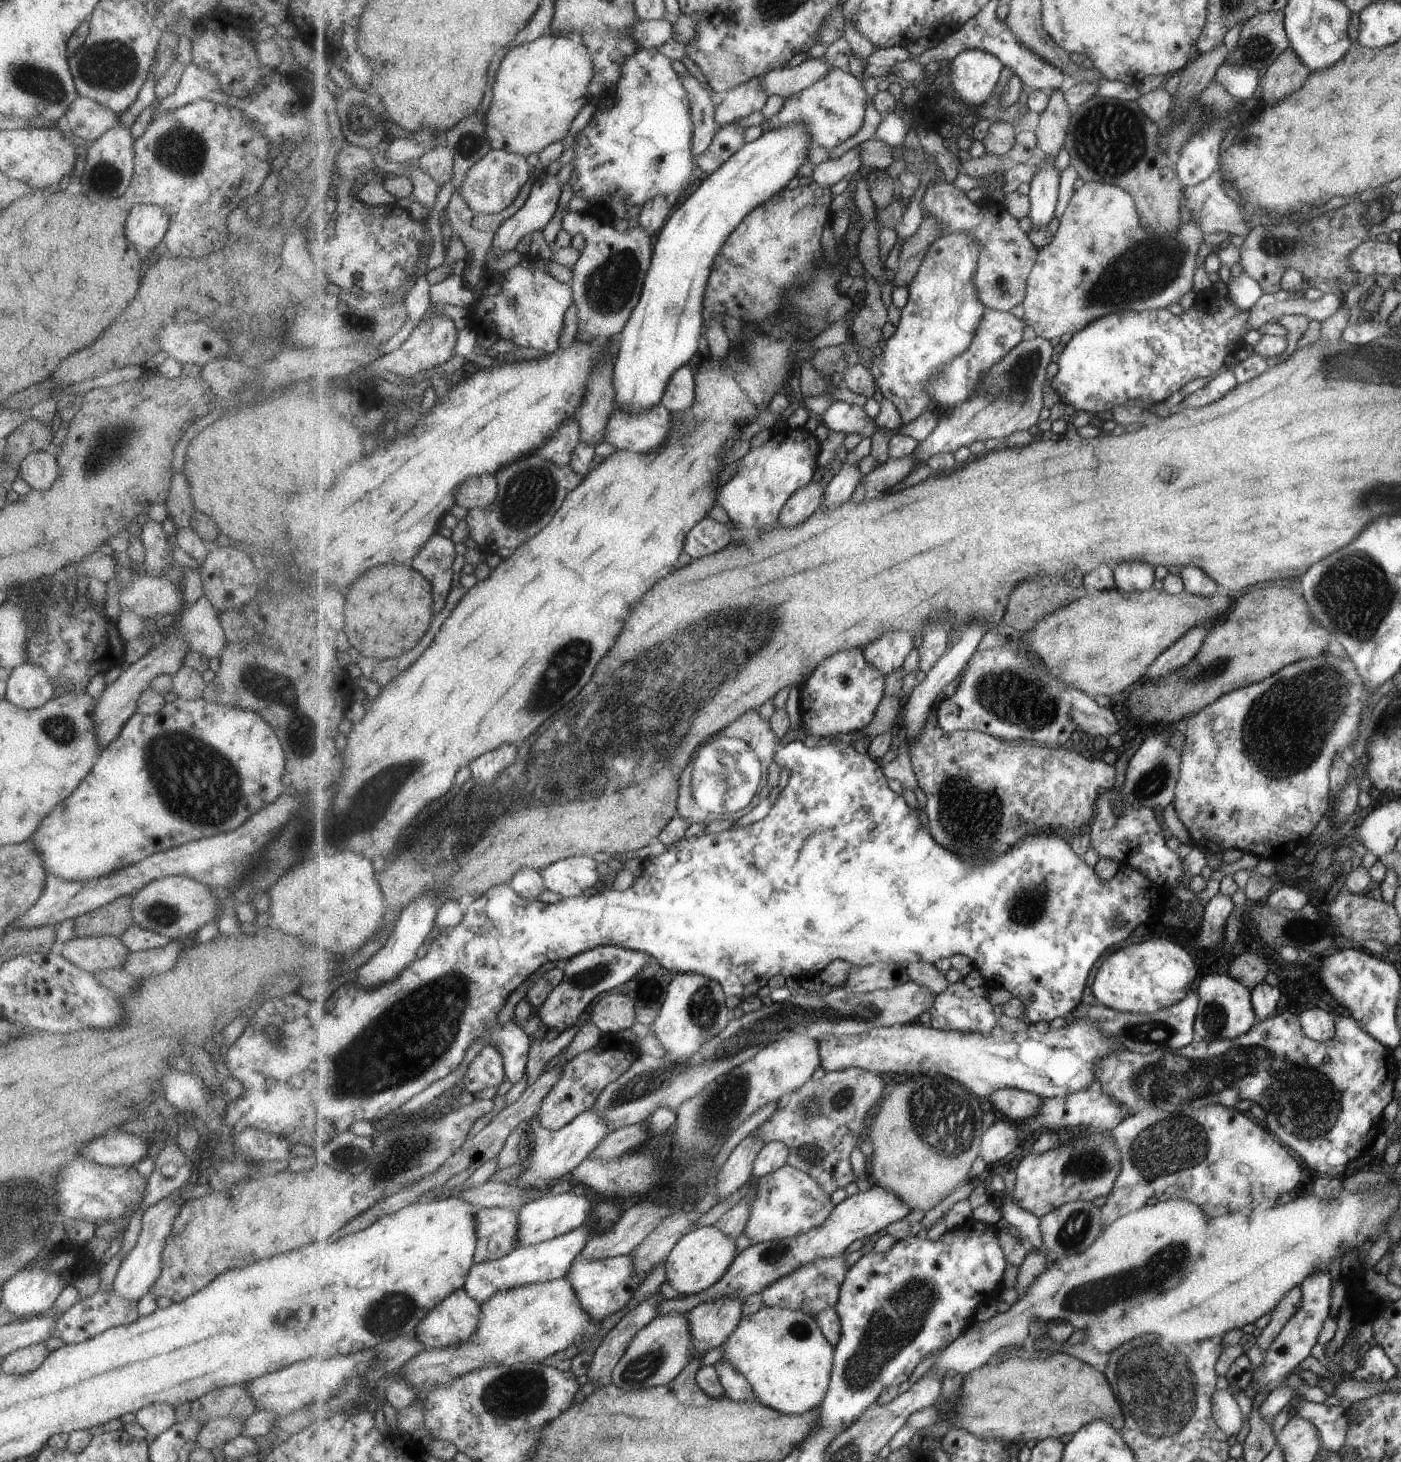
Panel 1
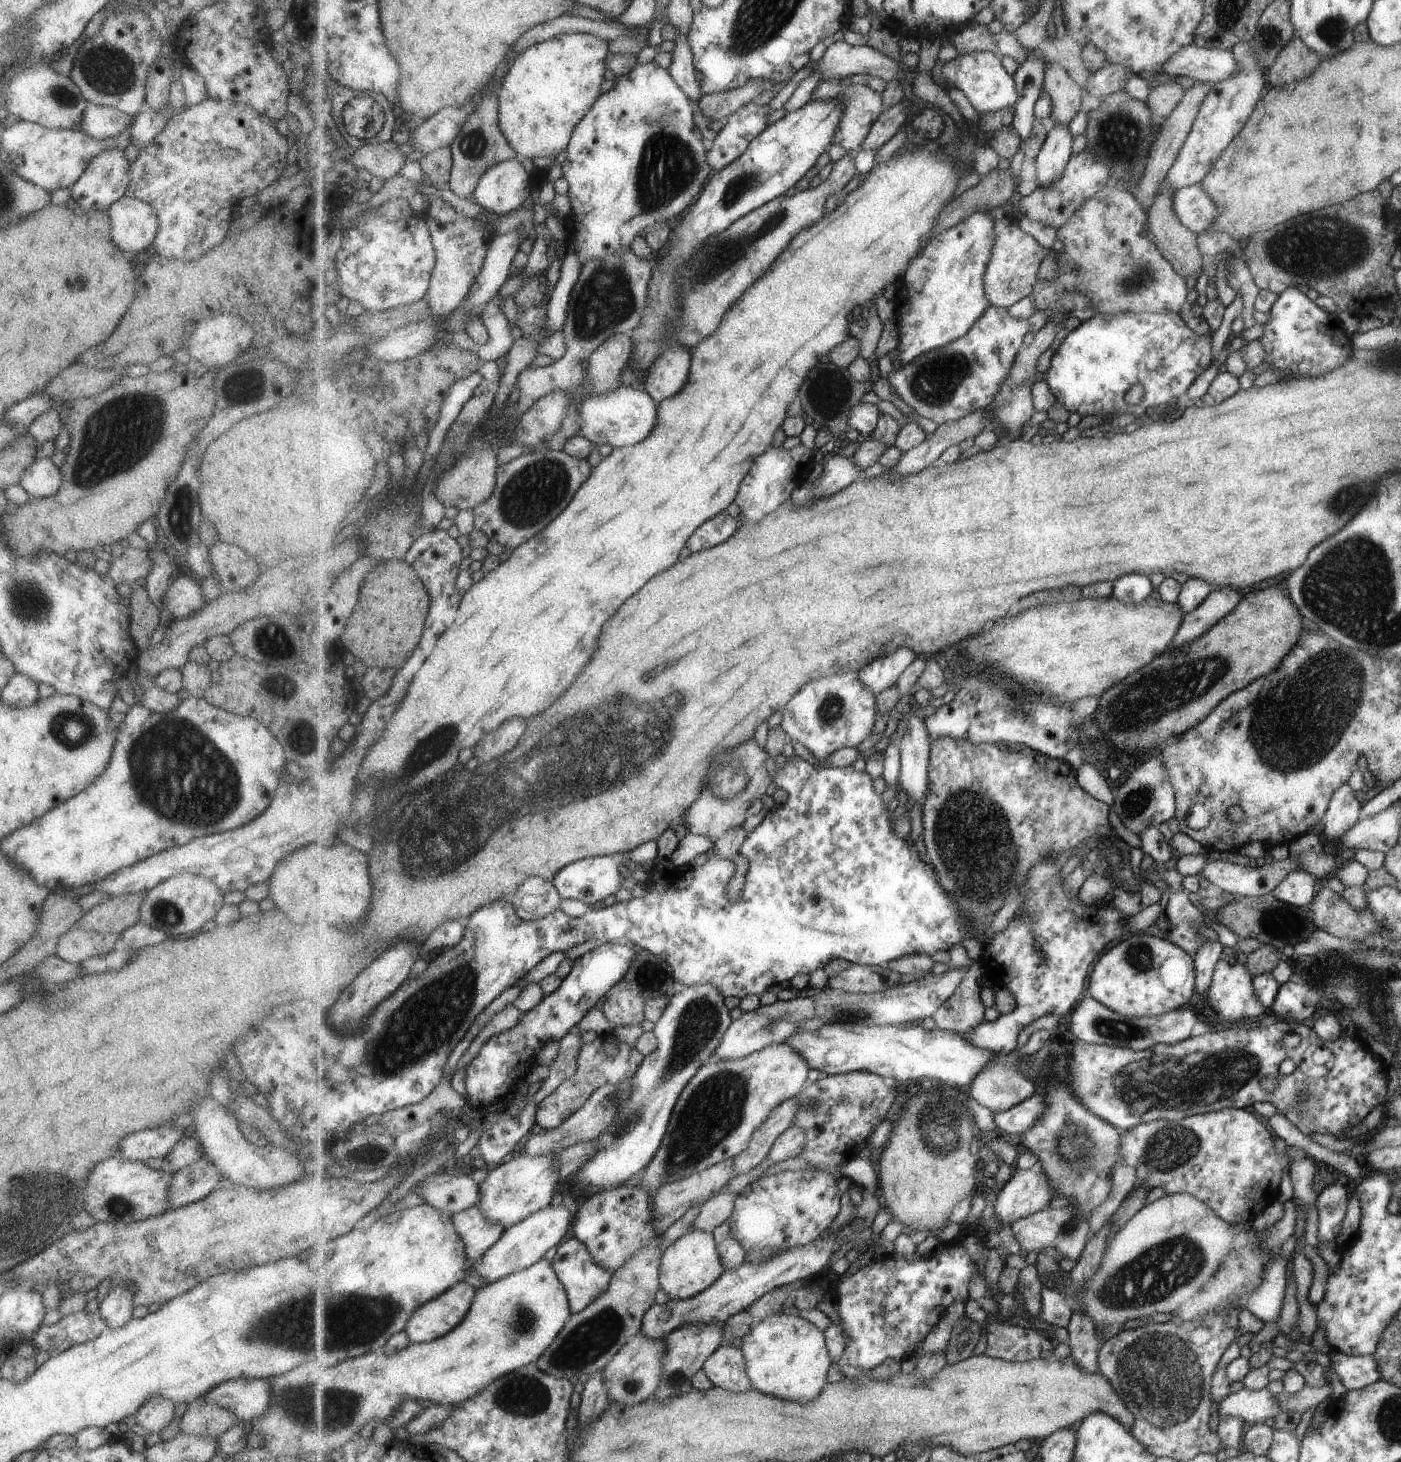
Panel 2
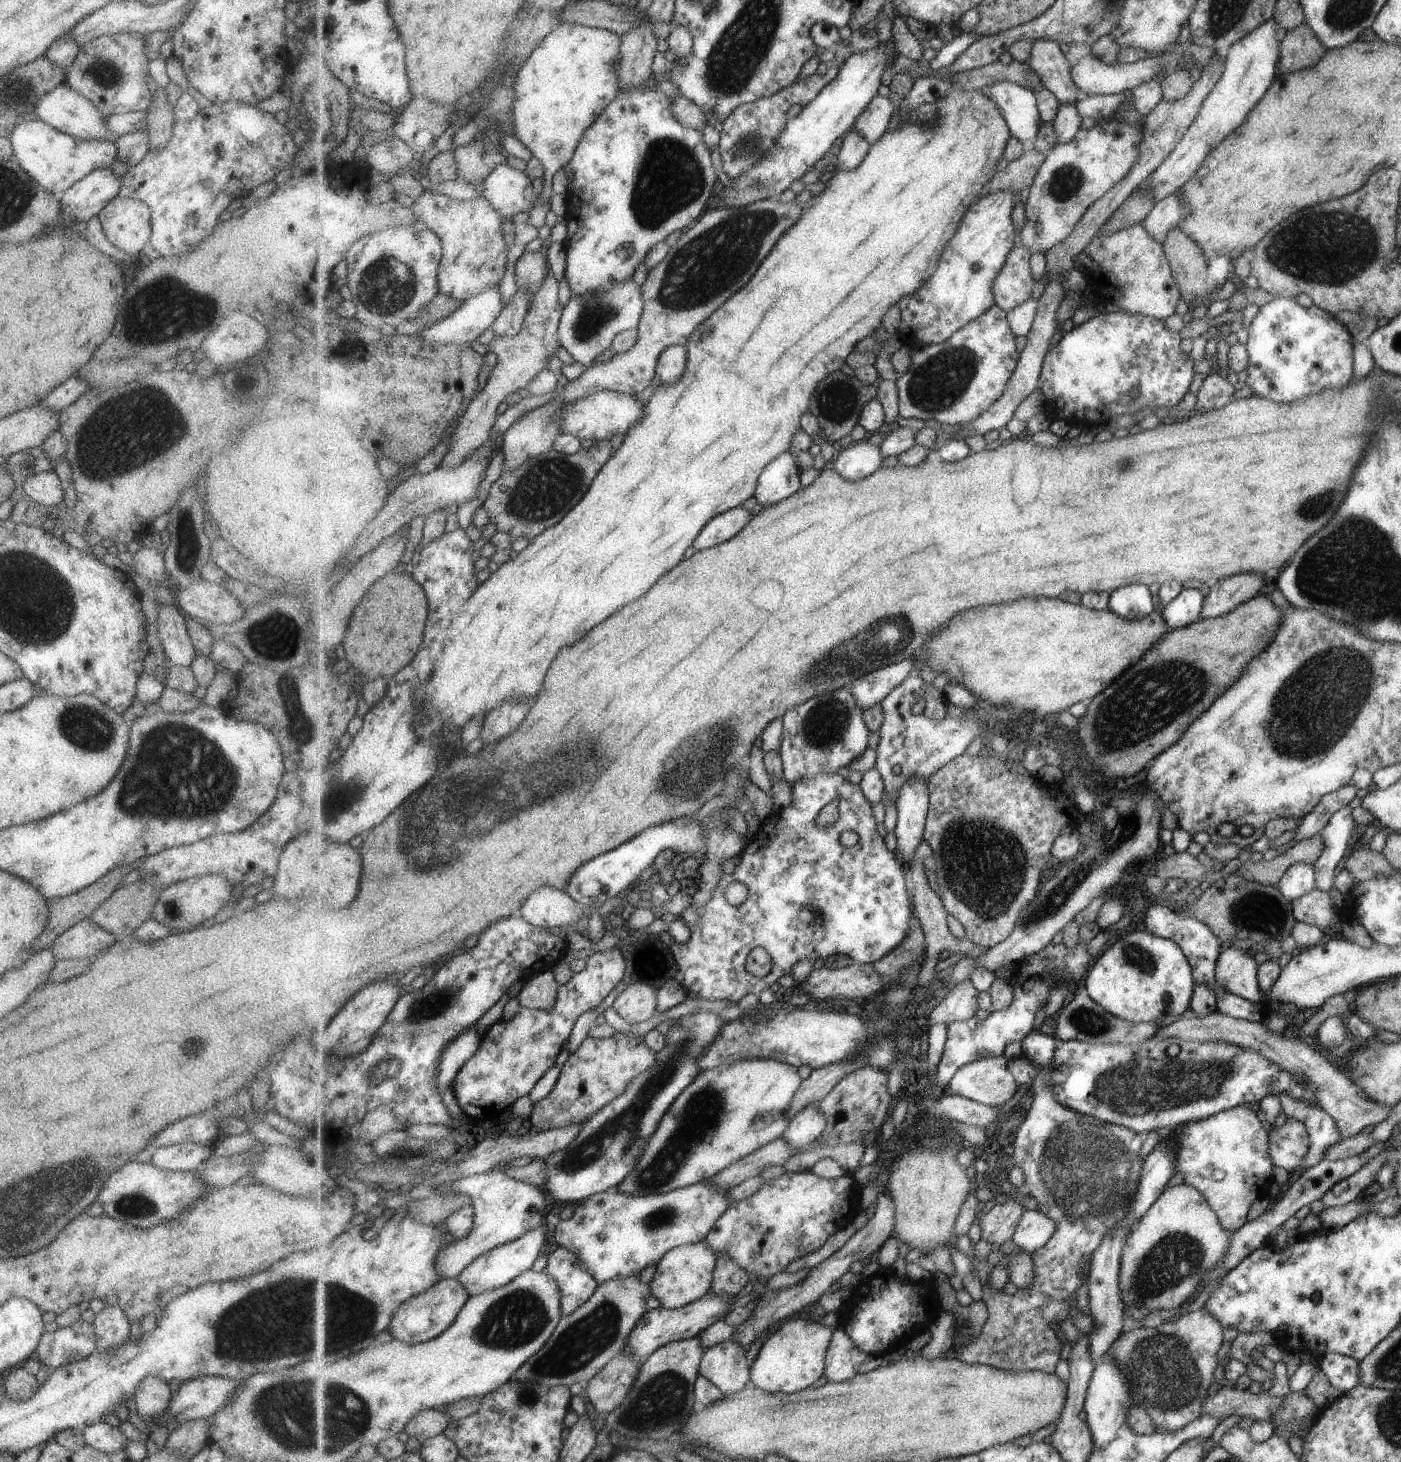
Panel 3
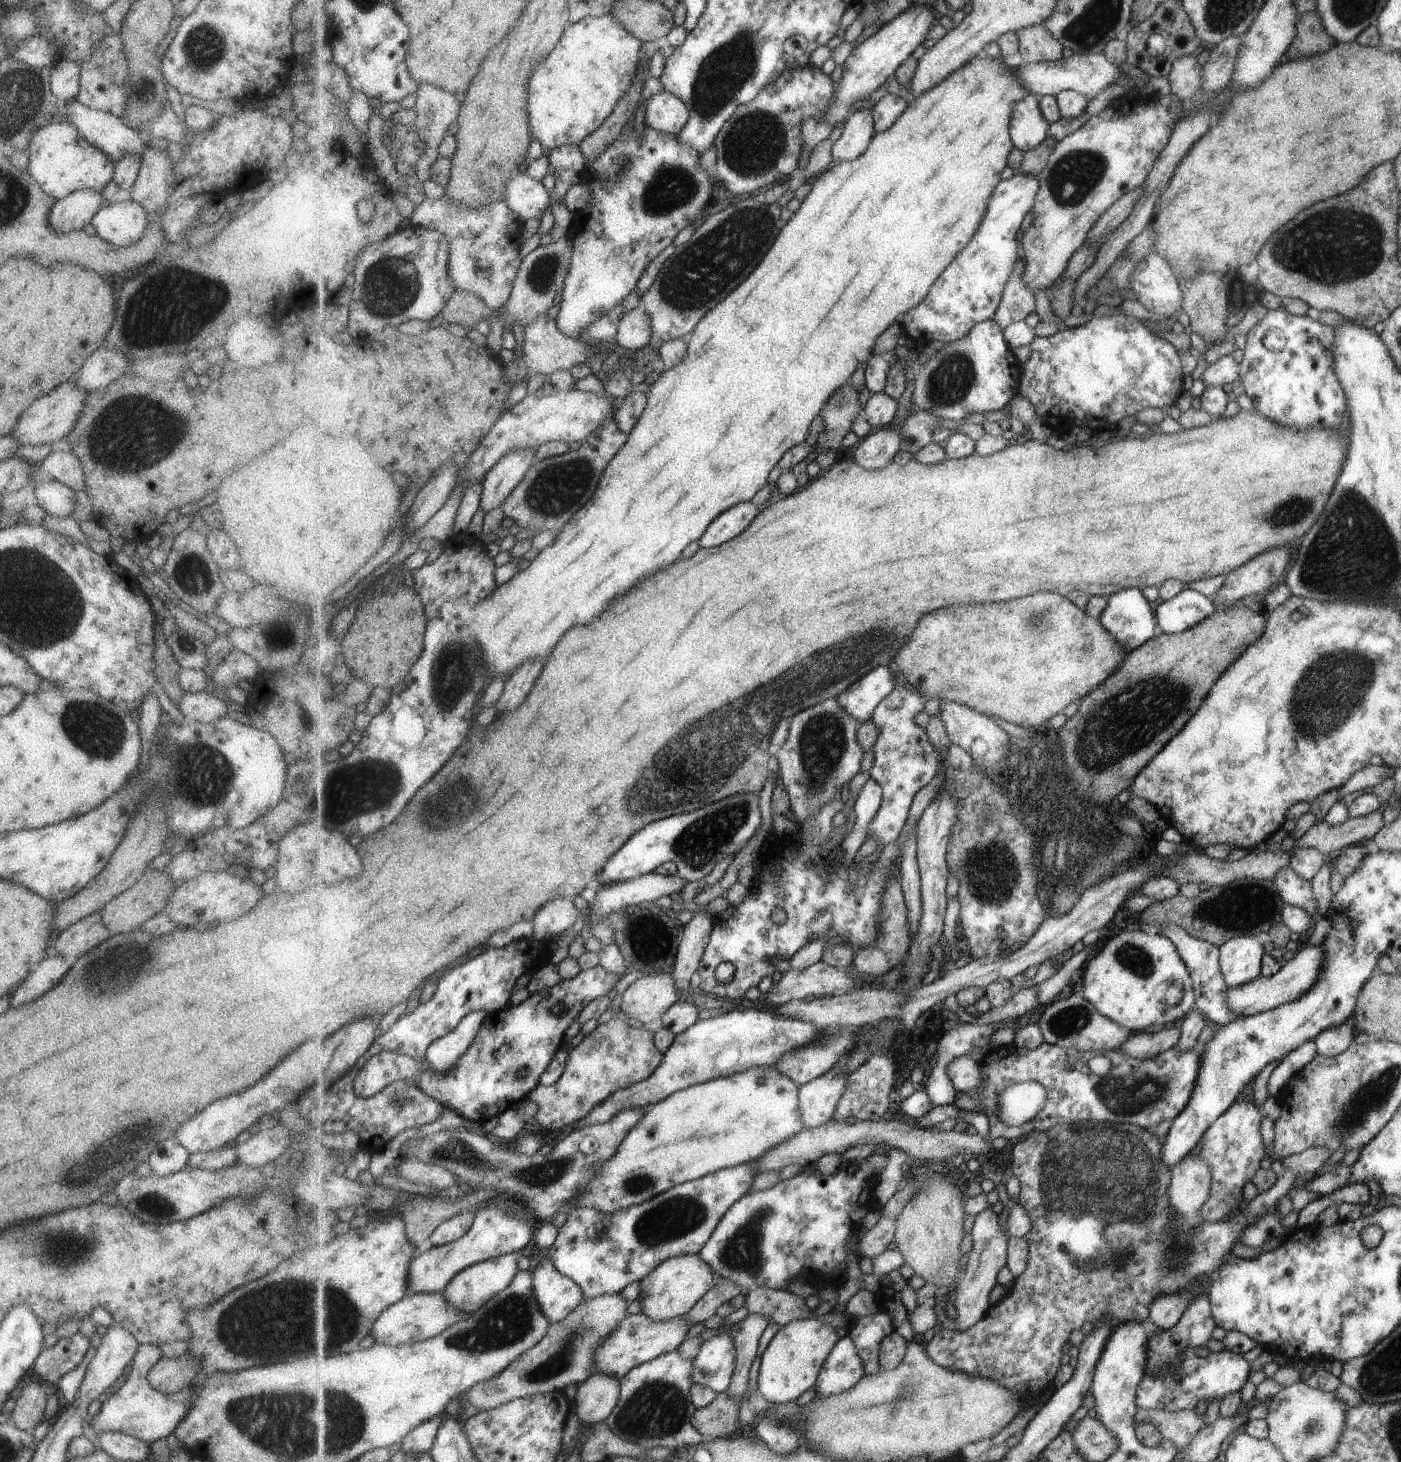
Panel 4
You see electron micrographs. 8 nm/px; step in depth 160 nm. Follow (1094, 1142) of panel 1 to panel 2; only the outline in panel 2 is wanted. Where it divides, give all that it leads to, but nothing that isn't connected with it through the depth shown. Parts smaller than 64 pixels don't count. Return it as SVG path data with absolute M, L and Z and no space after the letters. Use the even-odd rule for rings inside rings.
M1036 1161L1030 1169L1018 1170L997 1194L993 1203L994 1216L1000 1221L1001 1228L1012 1228L1017 1220L1047 1209L1051 1198L1058 1196L1042 1170L1041 1161Z

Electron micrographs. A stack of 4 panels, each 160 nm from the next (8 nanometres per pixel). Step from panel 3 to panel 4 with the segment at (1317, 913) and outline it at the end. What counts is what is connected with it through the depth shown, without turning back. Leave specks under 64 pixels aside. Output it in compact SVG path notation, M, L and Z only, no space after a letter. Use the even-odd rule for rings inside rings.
M1285 867L1272 877L1279 898L1287 904L1302 908L1309 916L1315 916L1315 901L1312 898L1311 885Z

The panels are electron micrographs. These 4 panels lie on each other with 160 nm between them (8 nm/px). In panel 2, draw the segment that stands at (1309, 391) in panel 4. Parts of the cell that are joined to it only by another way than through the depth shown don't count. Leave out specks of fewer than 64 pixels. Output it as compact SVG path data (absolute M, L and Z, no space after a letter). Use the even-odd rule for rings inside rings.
M1287 287L1273 302L1263 333L1258 338L1265 351L1263 361L1271 369L1283 370L1283 379L1323 375L1341 367L1350 356L1352 344L1337 315L1319 308L1298 287Z

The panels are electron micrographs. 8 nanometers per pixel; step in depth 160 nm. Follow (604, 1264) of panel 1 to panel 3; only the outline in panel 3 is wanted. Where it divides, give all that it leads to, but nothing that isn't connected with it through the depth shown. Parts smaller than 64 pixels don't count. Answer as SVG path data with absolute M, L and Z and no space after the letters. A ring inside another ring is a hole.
M563 1247L547 1256L545 1270L558 1282L565 1316L583 1306L600 1285L594 1276L578 1267L576 1257Z

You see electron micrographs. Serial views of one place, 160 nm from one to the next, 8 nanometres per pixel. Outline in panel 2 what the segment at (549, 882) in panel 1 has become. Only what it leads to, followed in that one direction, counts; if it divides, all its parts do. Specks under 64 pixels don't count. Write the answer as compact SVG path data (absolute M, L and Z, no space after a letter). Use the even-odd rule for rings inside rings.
M617 856L587 857L562 868L553 882L563 898L574 898L588 906L617 894L623 882Z

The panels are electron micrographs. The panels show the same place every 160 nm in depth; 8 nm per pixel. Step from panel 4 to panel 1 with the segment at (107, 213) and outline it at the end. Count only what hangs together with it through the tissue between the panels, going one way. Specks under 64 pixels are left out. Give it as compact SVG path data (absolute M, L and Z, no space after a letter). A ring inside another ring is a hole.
M132 204L123 225L125 238L141 253L157 246L168 227L168 216L157 205Z

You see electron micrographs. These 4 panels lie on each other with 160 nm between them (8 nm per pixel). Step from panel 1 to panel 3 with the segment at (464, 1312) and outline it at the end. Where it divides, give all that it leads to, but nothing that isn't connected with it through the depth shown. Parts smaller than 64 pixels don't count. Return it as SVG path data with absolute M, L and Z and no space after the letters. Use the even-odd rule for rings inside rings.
M458 1277L442 1278L421 1294L407 1299L394 1314L388 1326L394 1338L407 1344L419 1344L442 1335L458 1318L463 1307L471 1298Z

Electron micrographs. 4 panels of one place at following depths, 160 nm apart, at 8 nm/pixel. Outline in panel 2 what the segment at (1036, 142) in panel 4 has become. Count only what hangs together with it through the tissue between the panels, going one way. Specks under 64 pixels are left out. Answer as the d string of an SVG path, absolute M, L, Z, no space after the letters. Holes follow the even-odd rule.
M973 51L964 55L957 54L954 59L943 64L941 75L949 86L955 86L955 88L961 90L980 114L1007 108L1011 109L1017 106L1021 98L1014 75L1009 74L1003 68L1001 57L991 51Z

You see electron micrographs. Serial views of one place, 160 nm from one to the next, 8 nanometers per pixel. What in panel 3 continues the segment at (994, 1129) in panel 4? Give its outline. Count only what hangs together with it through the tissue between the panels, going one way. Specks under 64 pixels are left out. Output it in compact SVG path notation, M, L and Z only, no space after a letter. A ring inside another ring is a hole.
M1166 1038L1157 1042L1151 1043L1151 1039L1145 1040L1142 1044L1134 1044L1134 1045L1122 1045L1121 1043L1105 1043L1092 1045L1091 1043L1086 1043L1083 1041L1065 1041L1056 1051L1055 1056L1053 1056L1052 1063L1047 1067L1043 1067L1038 1065L1035 1061L1031 1060L1027 1055L1023 1054L1020 1057L1015 1057L1013 1059L1009 1059L1008 1067L1011 1071L1011 1074L1015 1077L1015 1080L1018 1082L1018 1089L1023 1086L1027 1090L1020 1096L1020 1100L1014 1107L1014 1116L1016 1118L1015 1123L1021 1123L1025 1120L1028 1112L1031 1110L1031 1107L1034 1105L1034 1100L1036 1097L1036 1081L1038 1077L1042 1076L1043 1073L1048 1072L1048 1082L1052 1087L1052 1091L1056 1096L1057 1102L1060 1102L1065 1108L1070 1108L1075 1112L1080 1112L1081 1115L1089 1115L1090 1117L1095 1117L1096 1119L1102 1120L1106 1123L1113 1123L1119 1125L1120 1127L1125 1127L1126 1129L1131 1129L1136 1133L1147 1133L1148 1131L1158 1129L1166 1130L1175 1127L1179 1127L1184 1125L1187 1122L1198 1121L1203 1117L1208 1117L1209 1115L1214 1115L1216 1112L1230 1109L1231 1107L1236 1107L1242 1104L1252 1104L1255 1106L1258 1103L1258 1100L1261 1100L1263 1096L1265 1096L1266 1092L1271 1094L1277 1094L1278 1091L1282 1091L1283 1093L1287 1093L1290 1097L1296 1099L1299 1097L1301 1100L1307 1101L1308 1103L1315 1103L1316 1098L1314 1097L1312 1089L1303 1089L1301 1086L1294 1081L1290 1073L1282 1071L1276 1064L1273 1064L1271 1061L1268 1061L1266 1058L1262 1057L1257 1051L1253 1051L1252 1049L1246 1049L1244 1047L1225 1044L1225 1043L1198 1043L1197 1041L1182 1041L1178 1038ZM1059 1064L1066 1064L1067 1069L1064 1070L1063 1073L1059 1072L1057 1074L1056 1067Z

